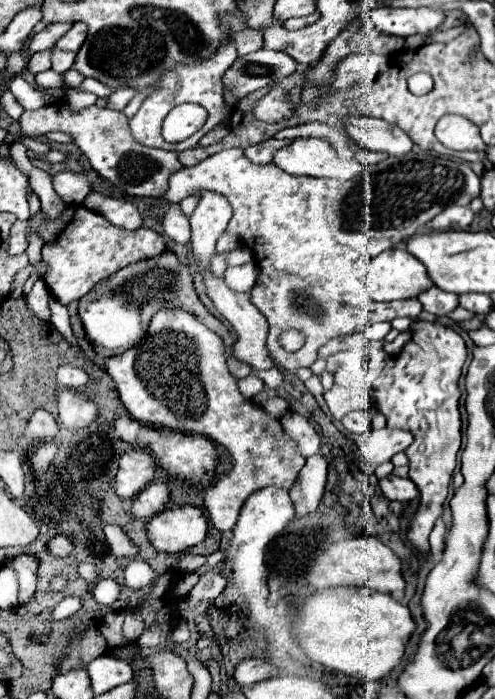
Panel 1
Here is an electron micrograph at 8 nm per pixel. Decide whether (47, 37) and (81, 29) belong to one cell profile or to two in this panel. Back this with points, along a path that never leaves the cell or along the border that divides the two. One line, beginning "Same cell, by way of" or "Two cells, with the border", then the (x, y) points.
Two cells, with the border (55, 47), (55, 44), (72, 28), (72, 23)

